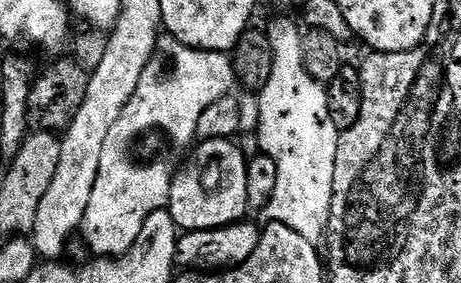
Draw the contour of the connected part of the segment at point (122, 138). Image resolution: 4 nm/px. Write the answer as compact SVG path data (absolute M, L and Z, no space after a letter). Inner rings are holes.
M169 34L159 37L157 47L161 50L161 53L172 55L176 68L171 74L163 76L164 66L159 61L160 59L154 58L148 63L142 74L139 88L133 98L129 100L127 108L122 110L118 121L112 125L106 137L101 153L100 167L98 167L98 176L96 176L96 182L94 182L94 188L92 188L92 197L86 212L84 212L80 233L89 245L93 255L100 258L112 258L128 251L136 238L140 236L140 232L144 228L144 222L147 221L148 217L153 213L163 211L170 203L171 182L173 180L171 168L169 169L164 162L135 165L131 161L130 145L135 142L136 138L141 139L144 135L156 131L167 132L178 146L188 145L191 139L194 140L197 137L198 120L204 110L208 110L211 104L227 97L231 93L230 88L233 84L236 84L233 61L227 53L189 48Z

